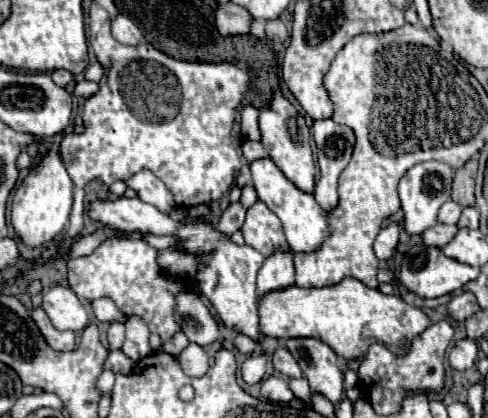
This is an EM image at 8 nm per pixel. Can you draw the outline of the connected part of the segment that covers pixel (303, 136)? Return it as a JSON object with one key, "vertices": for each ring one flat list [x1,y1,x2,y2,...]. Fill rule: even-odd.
{"vertices":[[274,91,270,103,260,109,260,131,262,131,262,143,270,159,280,167,280,171,296,187,312,193,314,191,314,159,312,159,312,149,310,149,310,131,304,123,304,117,280,91]]}

